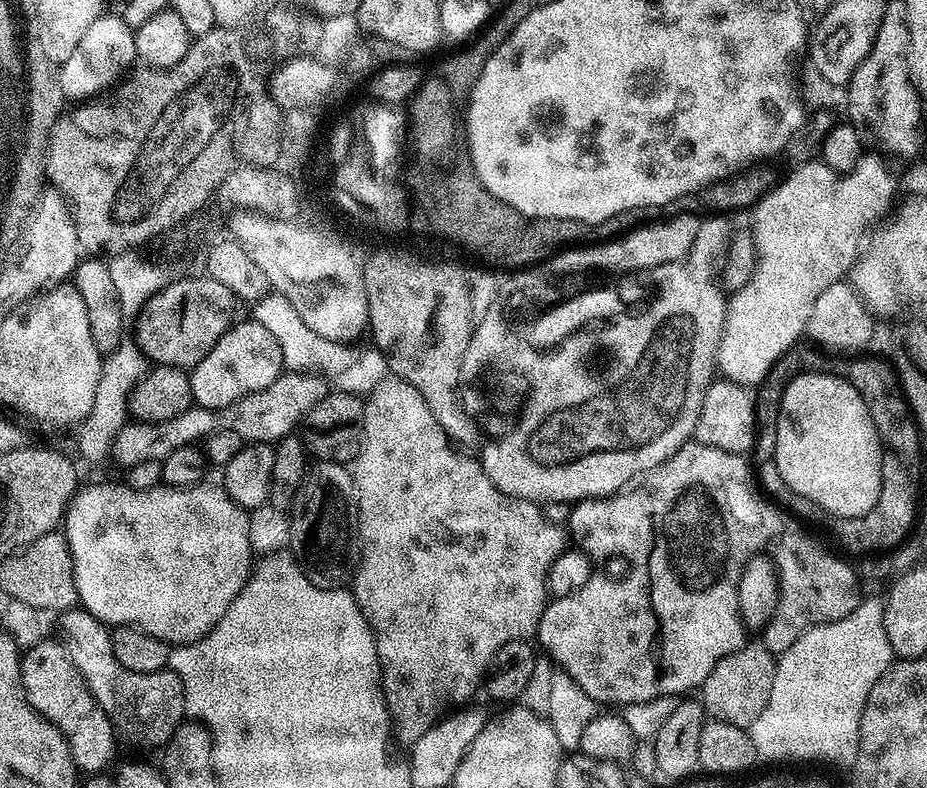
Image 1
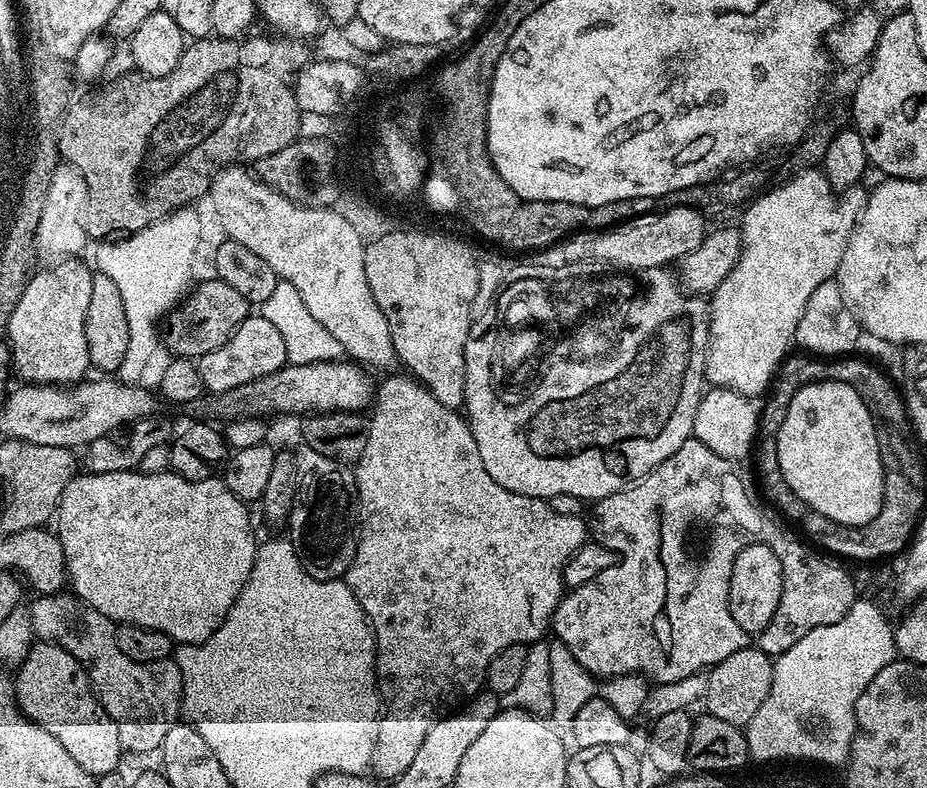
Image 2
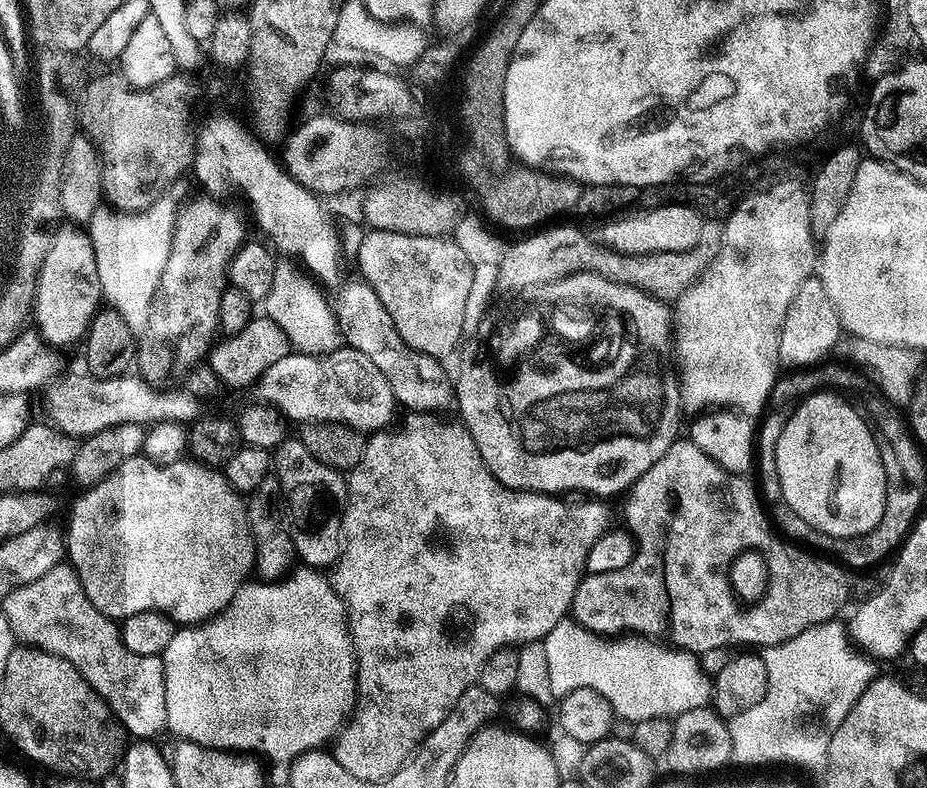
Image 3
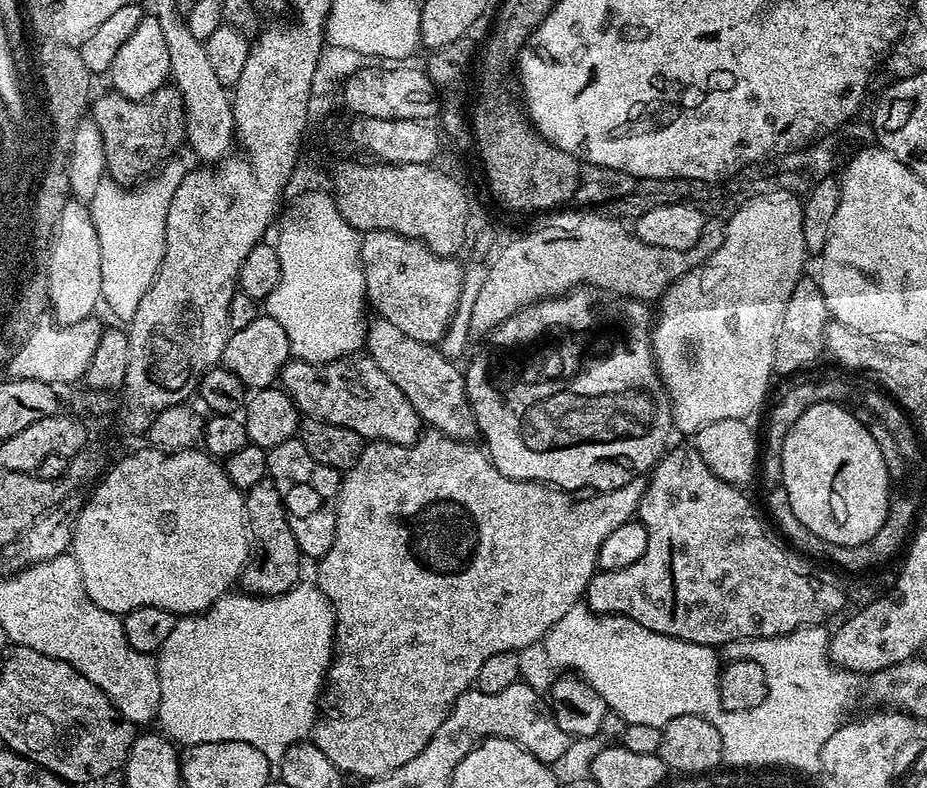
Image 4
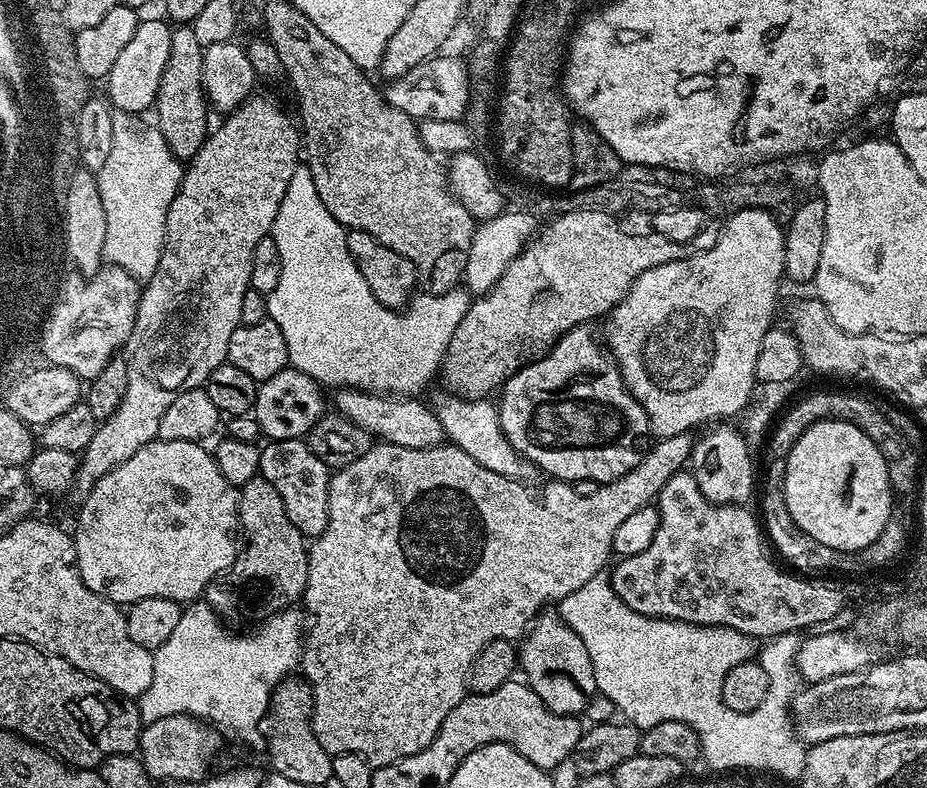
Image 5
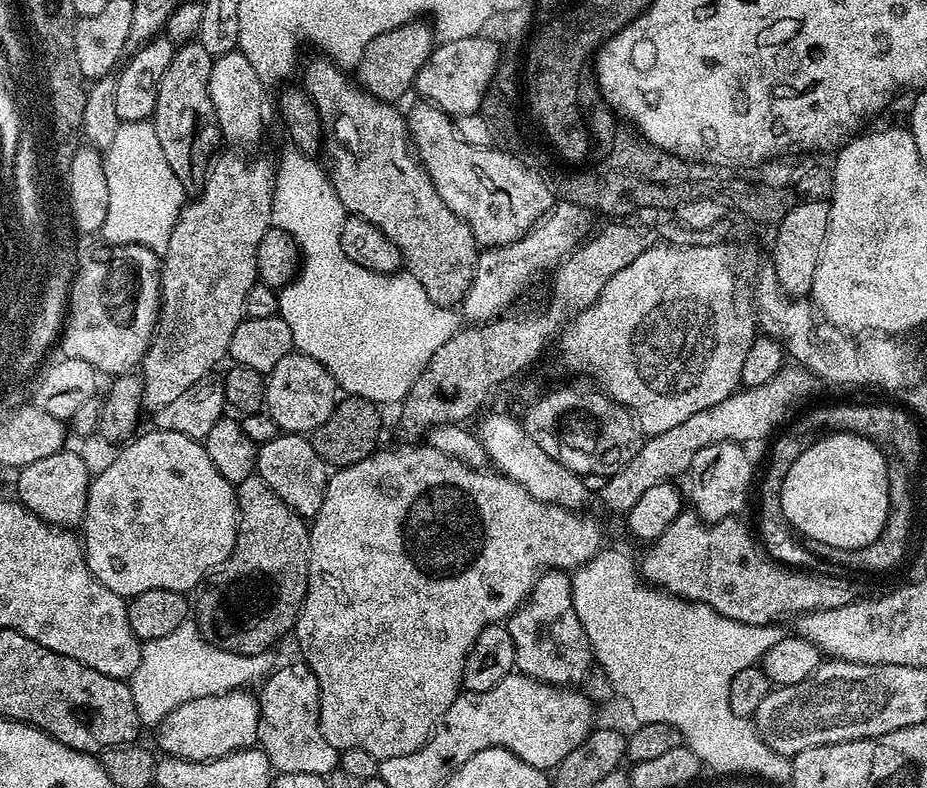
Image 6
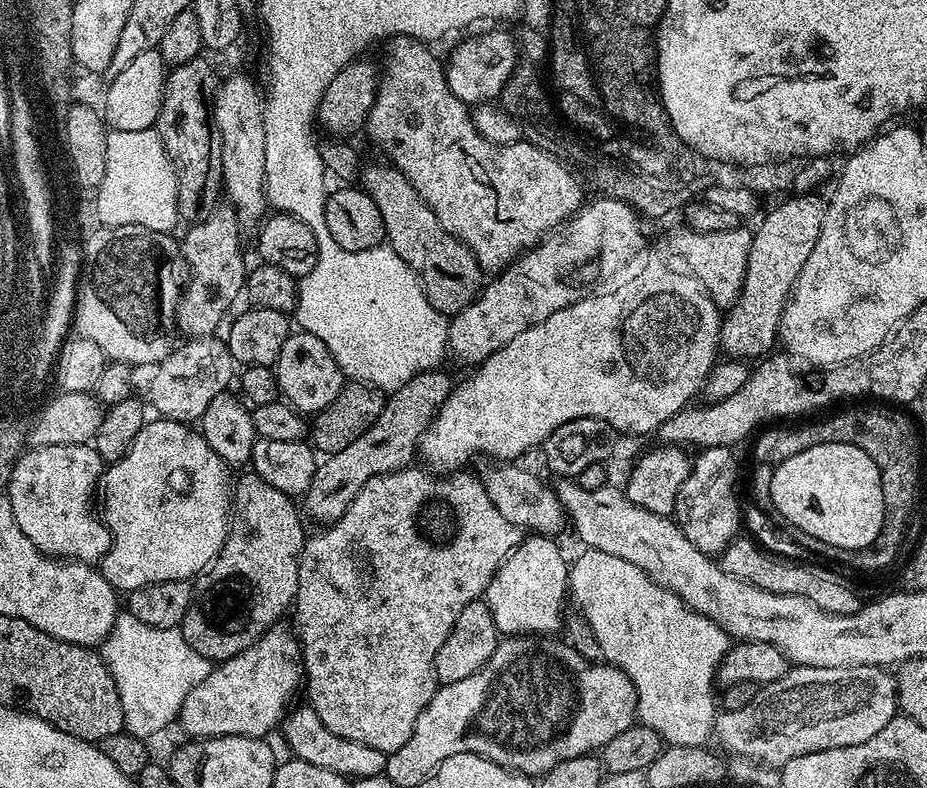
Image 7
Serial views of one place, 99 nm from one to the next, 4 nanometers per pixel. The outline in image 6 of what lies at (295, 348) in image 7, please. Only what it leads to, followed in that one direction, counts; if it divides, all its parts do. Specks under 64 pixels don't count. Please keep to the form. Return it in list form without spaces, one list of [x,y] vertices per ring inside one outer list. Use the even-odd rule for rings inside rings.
[[[295,350],[290,351],[286,354],[286,358],[282,358],[282,362],[278,362],[278,366],[274,366],[272,372],[267,373],[264,386],[264,408],[268,416],[274,418],[277,429],[281,433],[311,434],[315,428],[322,426],[322,422],[326,422],[326,418],[330,418],[330,414],[335,410],[337,403],[338,389],[335,378],[318,361],[306,354]]]

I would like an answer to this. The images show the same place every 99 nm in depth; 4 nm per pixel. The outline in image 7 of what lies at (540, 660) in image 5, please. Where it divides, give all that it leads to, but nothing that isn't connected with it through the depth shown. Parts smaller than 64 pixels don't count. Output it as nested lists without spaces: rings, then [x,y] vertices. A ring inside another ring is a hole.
[[[544,534],[523,539],[504,561],[495,579],[488,584],[486,603],[492,612],[497,633],[516,638],[521,634],[556,634],[552,632],[559,628],[561,631],[562,617],[565,615],[564,596],[566,600],[570,592],[570,564],[567,559],[564,561],[559,546],[552,540],[555,539]]]

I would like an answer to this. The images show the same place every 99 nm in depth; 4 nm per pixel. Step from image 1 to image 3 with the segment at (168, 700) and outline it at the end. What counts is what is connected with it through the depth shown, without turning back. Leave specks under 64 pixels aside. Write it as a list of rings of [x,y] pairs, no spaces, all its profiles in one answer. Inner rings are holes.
[[[61,562],[50,570],[50,574],[42,574],[34,582],[16,588],[11,595],[5,597],[4,616],[7,627],[11,628],[17,641],[33,648],[40,648],[60,658],[66,658],[90,682],[90,686],[108,703],[125,733],[132,738],[156,738],[168,727],[166,712],[166,678],[164,677],[164,661],[159,656],[143,656],[134,654],[134,650],[126,650],[126,642],[122,642],[120,624],[111,616],[102,614],[94,602],[86,594],[75,568]]]

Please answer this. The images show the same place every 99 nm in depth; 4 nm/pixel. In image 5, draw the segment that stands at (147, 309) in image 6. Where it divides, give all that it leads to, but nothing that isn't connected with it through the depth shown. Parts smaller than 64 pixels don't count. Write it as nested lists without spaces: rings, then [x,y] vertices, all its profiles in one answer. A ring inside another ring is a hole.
[[[115,266],[101,267],[100,271],[83,281],[85,284],[80,284],[79,279],[81,280],[79,275],[72,274],[65,284],[63,281],[59,285],[58,295],[50,308],[50,322],[42,334],[39,347],[42,349],[43,359],[49,365],[70,370],[75,376],[79,376],[81,381],[91,382],[108,365],[108,361],[127,345],[134,330],[142,288],[136,277],[125,268]]]

